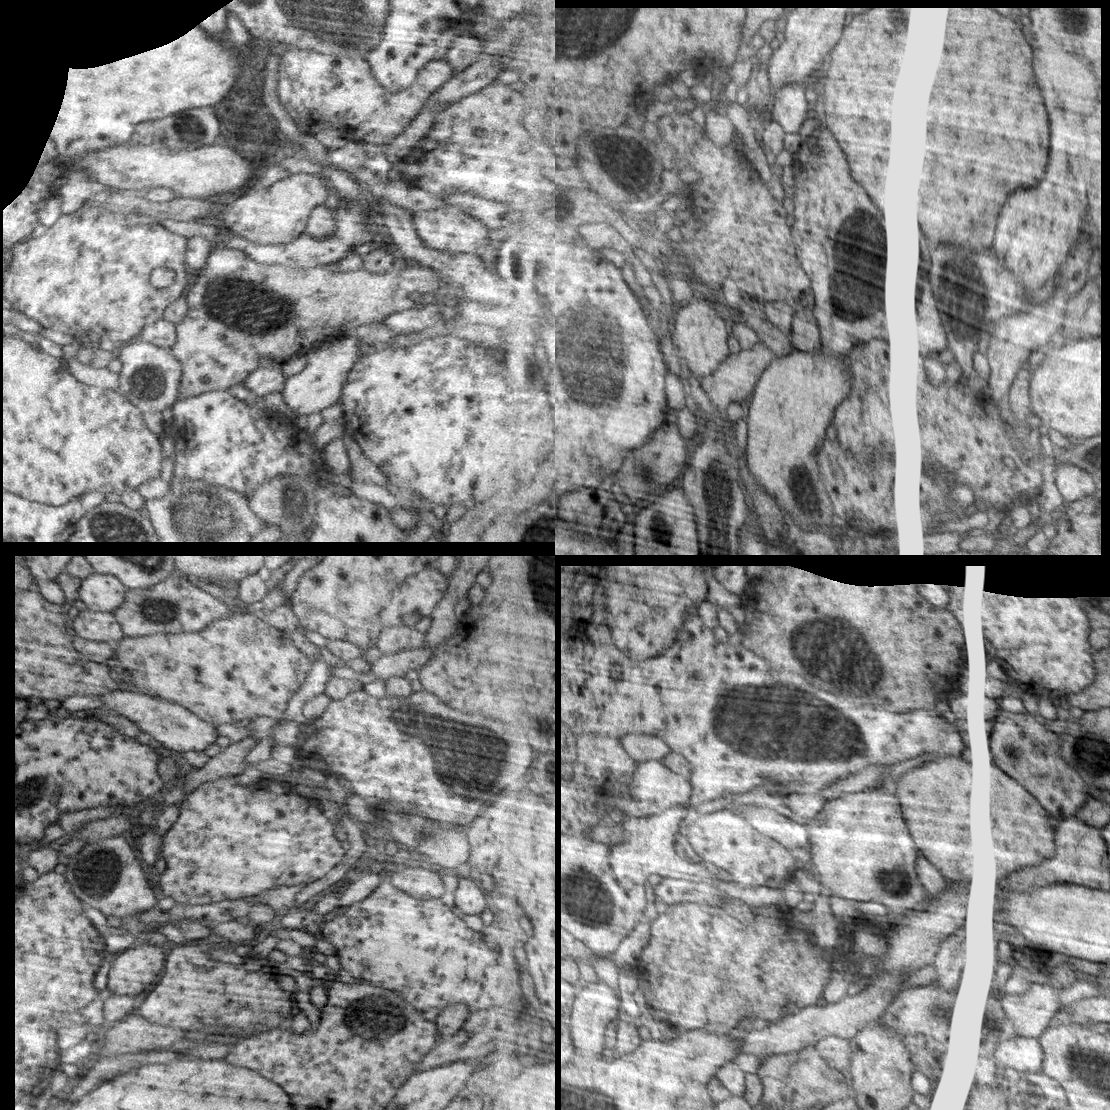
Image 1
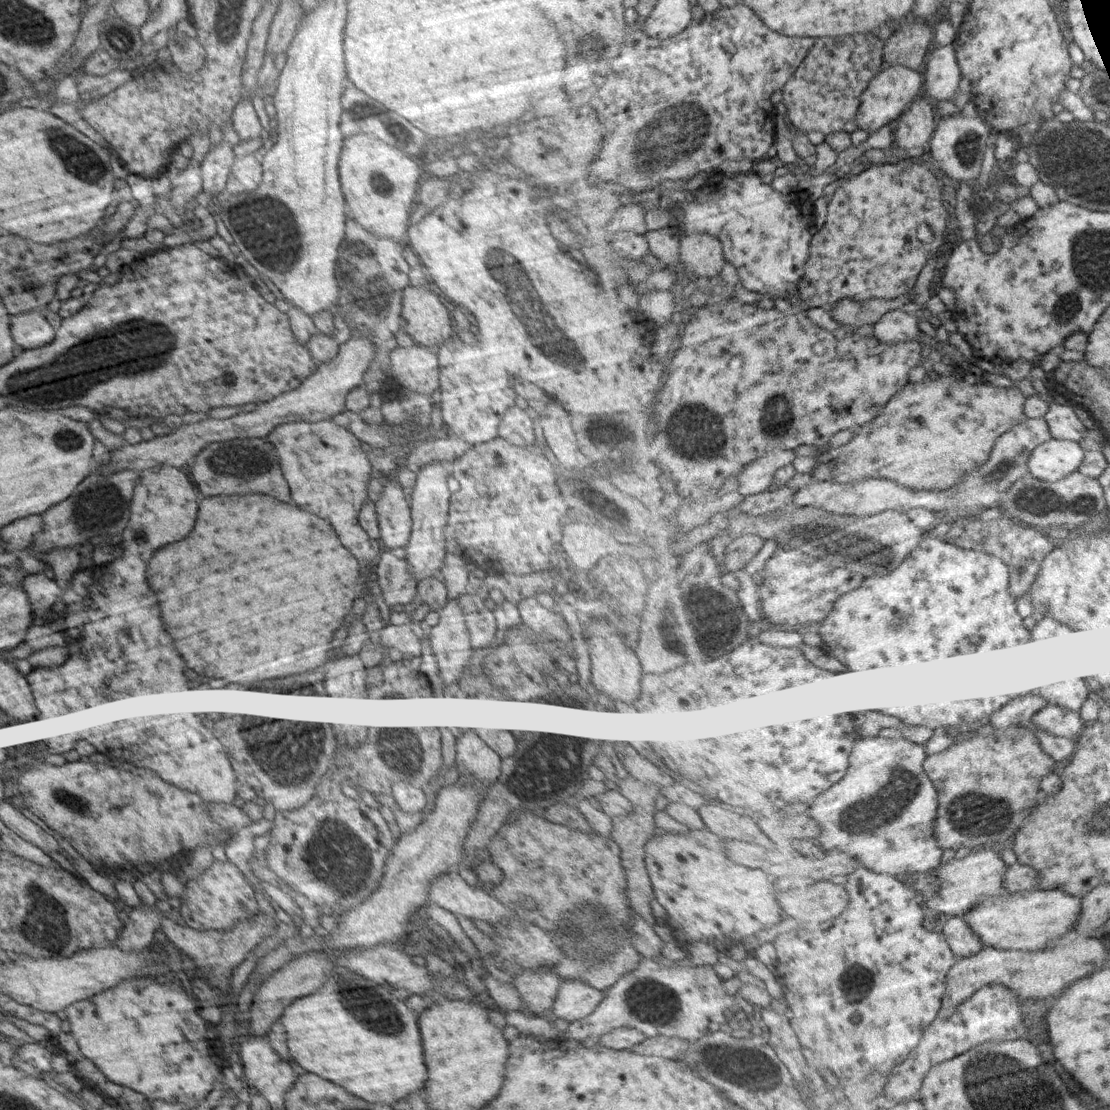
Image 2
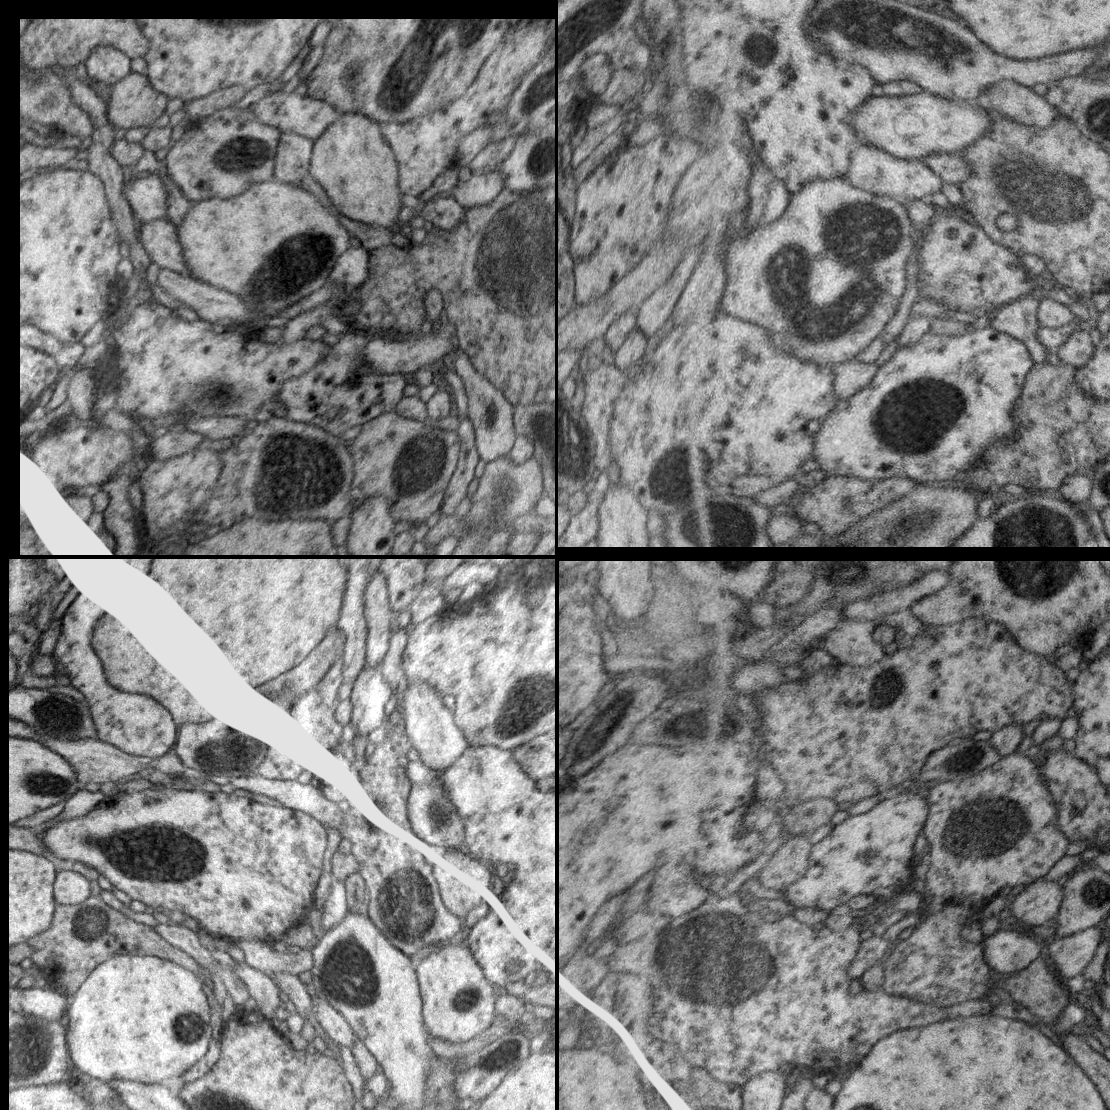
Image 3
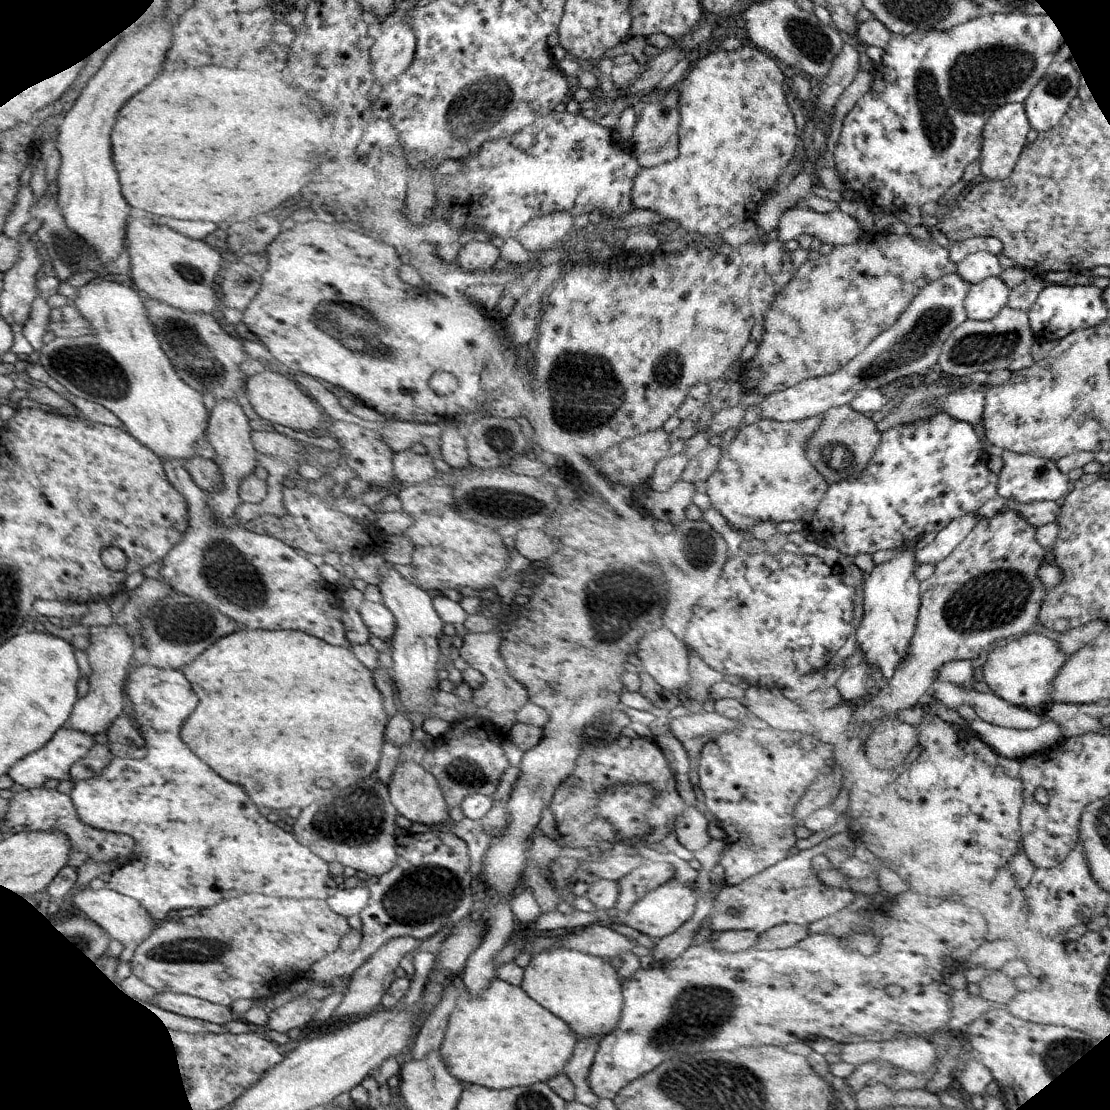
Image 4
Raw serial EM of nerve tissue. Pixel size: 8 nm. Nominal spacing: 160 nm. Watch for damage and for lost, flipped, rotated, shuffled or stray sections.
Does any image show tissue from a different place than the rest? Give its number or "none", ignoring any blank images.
none

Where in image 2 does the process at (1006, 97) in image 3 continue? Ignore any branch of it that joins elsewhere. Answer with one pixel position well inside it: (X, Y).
(1099, 904)

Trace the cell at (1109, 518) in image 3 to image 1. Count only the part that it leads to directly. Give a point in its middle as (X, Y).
(99, 593)

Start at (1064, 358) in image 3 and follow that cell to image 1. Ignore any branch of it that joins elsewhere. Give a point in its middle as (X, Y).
(150, 379)

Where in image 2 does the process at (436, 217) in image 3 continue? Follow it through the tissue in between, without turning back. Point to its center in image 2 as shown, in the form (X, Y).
(535, 985)

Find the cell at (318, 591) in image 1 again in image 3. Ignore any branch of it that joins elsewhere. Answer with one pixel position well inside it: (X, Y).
(836, 503)

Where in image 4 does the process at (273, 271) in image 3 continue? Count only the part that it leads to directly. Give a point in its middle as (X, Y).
(498, 1038)

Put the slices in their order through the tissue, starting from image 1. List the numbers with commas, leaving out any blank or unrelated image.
1, 4, 2, 3

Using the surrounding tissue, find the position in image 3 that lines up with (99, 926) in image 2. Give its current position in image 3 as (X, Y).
(42, 356)

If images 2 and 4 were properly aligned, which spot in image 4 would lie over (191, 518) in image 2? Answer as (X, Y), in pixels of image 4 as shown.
(184, 690)

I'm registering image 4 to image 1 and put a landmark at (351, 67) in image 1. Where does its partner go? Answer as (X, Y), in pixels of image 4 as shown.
(1109, 795)

